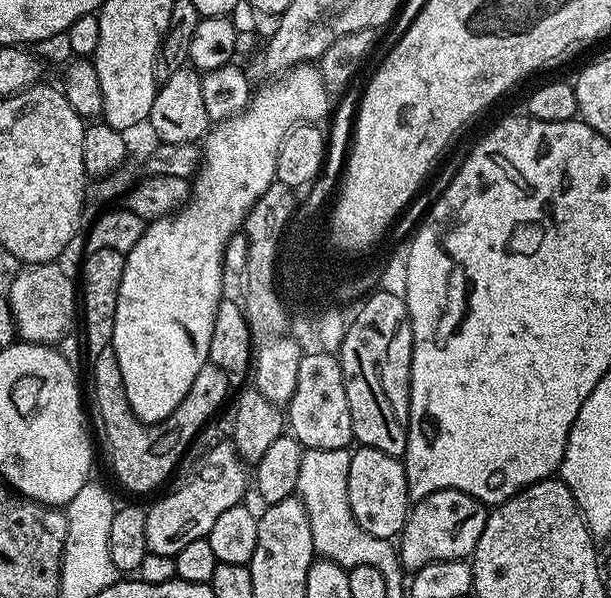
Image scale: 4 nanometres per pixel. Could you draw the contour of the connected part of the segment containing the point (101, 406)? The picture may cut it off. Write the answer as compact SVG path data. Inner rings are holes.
M111 352L95 355L92 361L92 394L96 397L96 410L104 425L104 438L112 453L112 470L116 478L128 490L136 494L148 494L156 490L172 474L172 469L180 462L180 457L189 453L189 447L196 436L216 418L220 405L228 398L230 379L222 368L207 362L198 372L186 400L174 408L174 412L164 422L139 422L126 400L126 388L122 384L122 368L118 368L118 356Z

